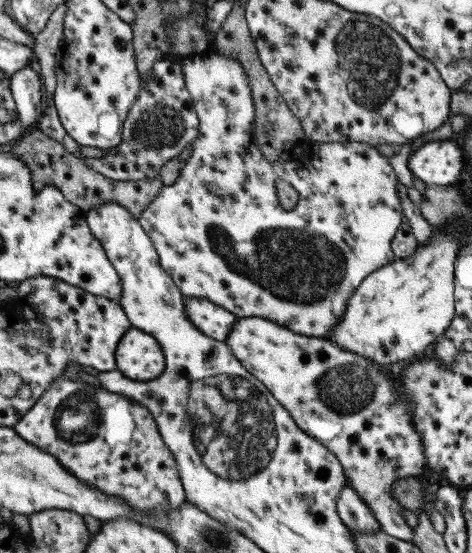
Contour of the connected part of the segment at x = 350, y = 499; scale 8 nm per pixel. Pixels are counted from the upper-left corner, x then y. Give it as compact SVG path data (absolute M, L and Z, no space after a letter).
M347 485L340 490L336 499L336 513L349 530L360 530L366 533L380 530L376 517L368 511L364 501L360 501L356 491Z

